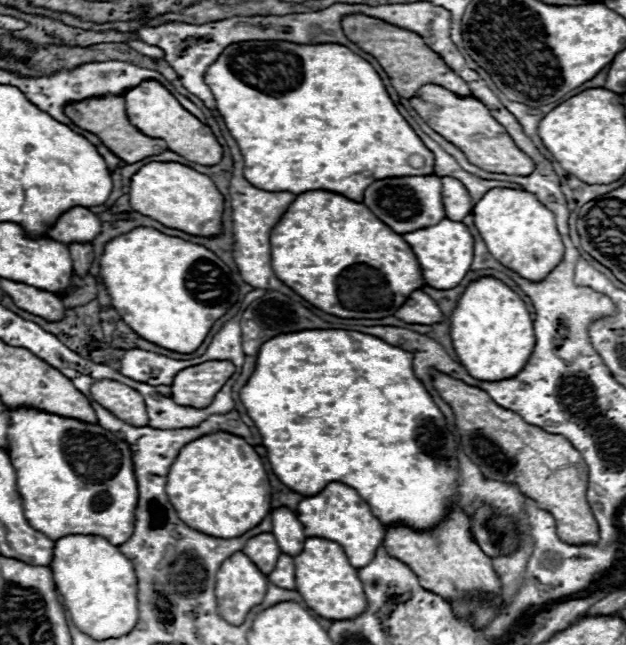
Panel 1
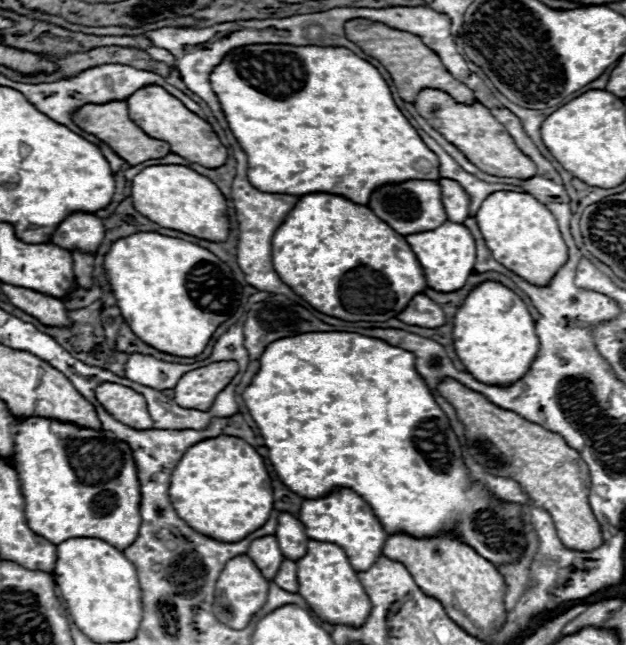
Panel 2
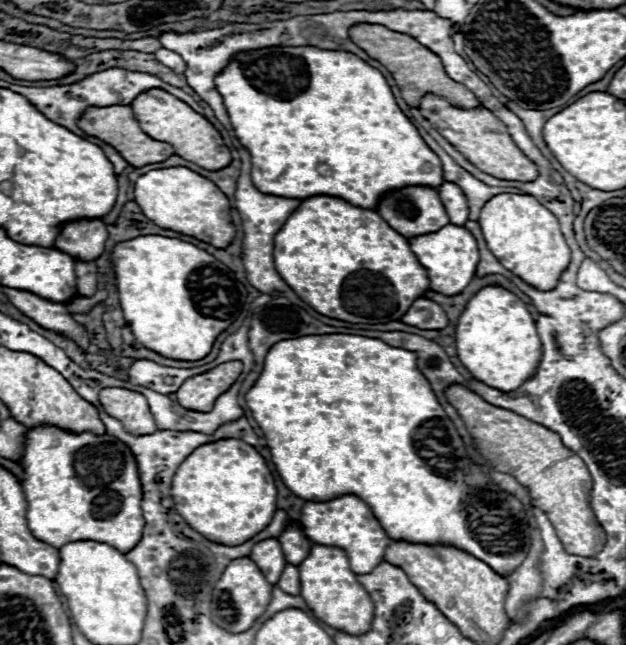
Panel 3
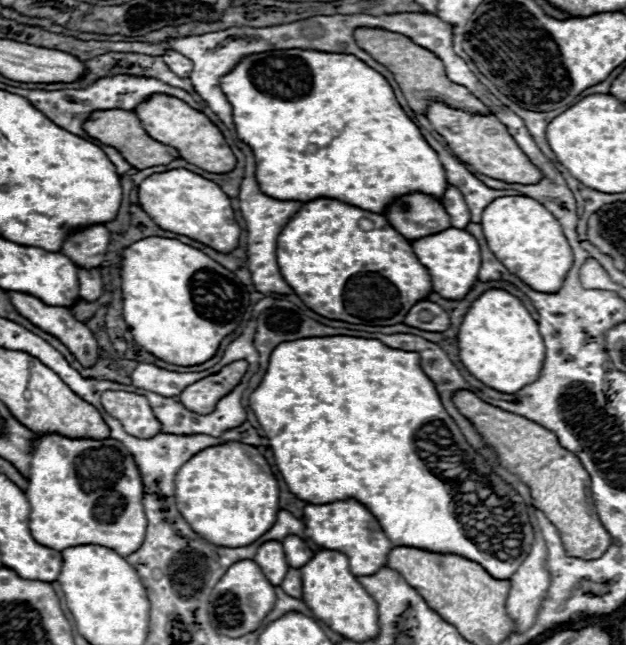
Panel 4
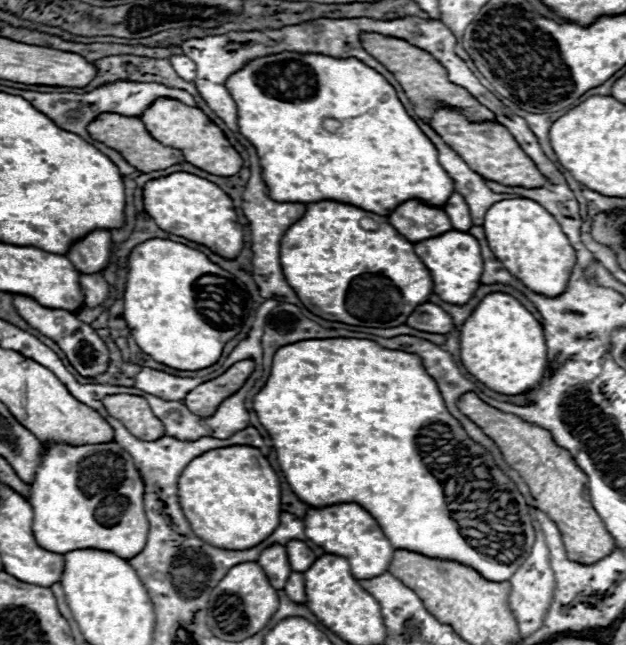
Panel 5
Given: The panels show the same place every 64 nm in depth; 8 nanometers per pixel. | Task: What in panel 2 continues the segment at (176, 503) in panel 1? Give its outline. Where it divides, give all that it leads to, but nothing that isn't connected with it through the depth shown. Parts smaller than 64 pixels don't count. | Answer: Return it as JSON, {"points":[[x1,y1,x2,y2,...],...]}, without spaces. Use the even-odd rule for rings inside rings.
{"points":[[218,436,194,444,172,472,168,488,178,516,220,542,240,542,262,528,274,510,272,480,262,456,242,438]]}

